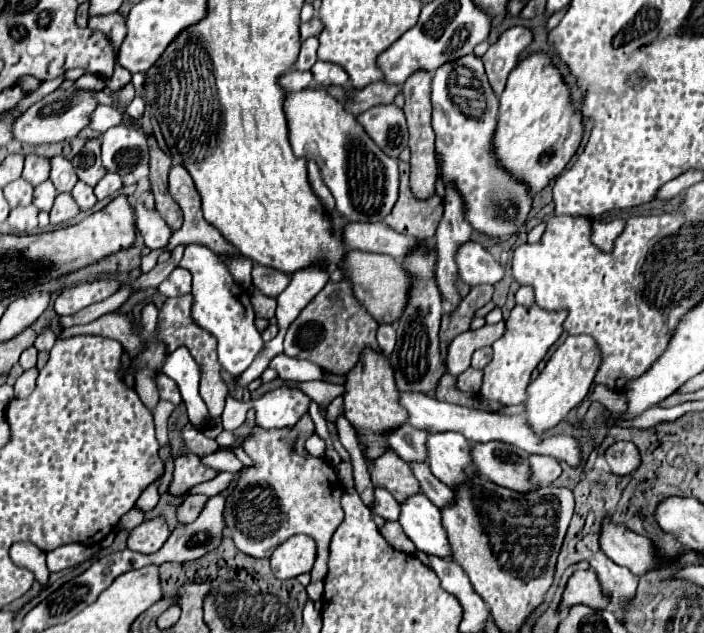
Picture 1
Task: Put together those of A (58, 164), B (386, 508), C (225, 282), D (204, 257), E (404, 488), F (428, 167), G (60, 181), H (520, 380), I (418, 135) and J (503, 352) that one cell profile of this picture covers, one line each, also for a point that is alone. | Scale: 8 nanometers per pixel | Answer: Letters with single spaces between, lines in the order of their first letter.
A G
B
C D
E
F I
H J

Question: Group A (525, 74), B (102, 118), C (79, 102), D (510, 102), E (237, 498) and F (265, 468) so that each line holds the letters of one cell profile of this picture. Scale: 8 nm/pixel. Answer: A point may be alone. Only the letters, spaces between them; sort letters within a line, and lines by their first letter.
A D
B
C
E F

